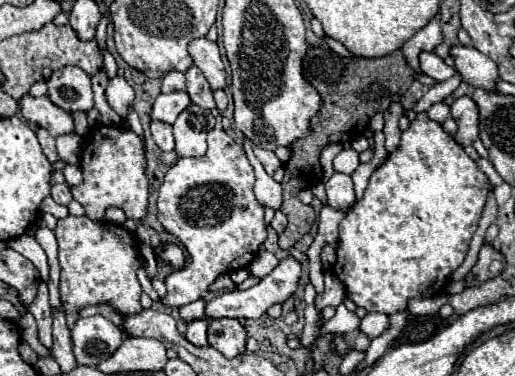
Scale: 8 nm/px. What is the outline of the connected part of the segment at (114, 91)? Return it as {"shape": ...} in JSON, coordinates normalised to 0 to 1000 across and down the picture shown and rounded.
{"shape":[[[227,199],[227,205],[219,205],[219,210],[212,215],[212,226],[208,226],[208,237],[204,237],[204,263],[208,263],[212,285],[216,285],[227,306],[243,311],[243,306],[247,306],[247,290],[250,290],[254,274],[258,274],[258,237],[247,226],[247,215],[243,215],[235,199]]]}

